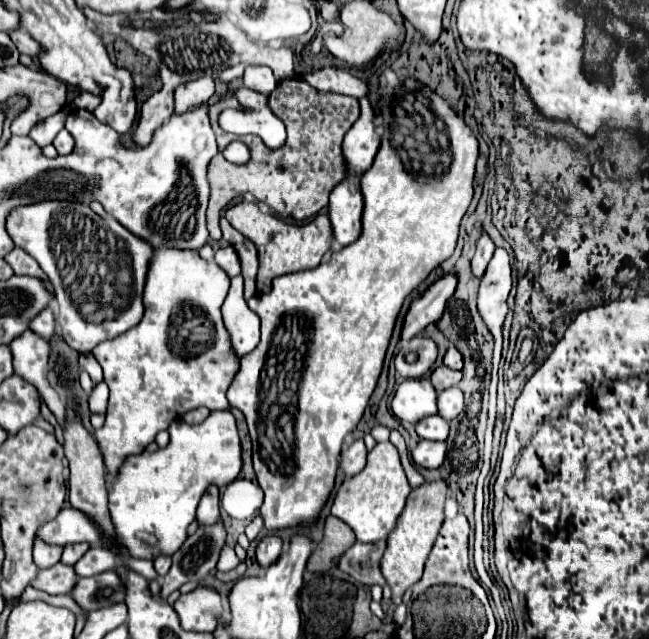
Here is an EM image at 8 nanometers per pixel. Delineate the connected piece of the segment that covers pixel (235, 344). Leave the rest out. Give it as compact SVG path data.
M242 276L230 280L228 296L222 304L224 326L230 334L232 352L242 358L260 342L260 318L246 306L242 296Z

